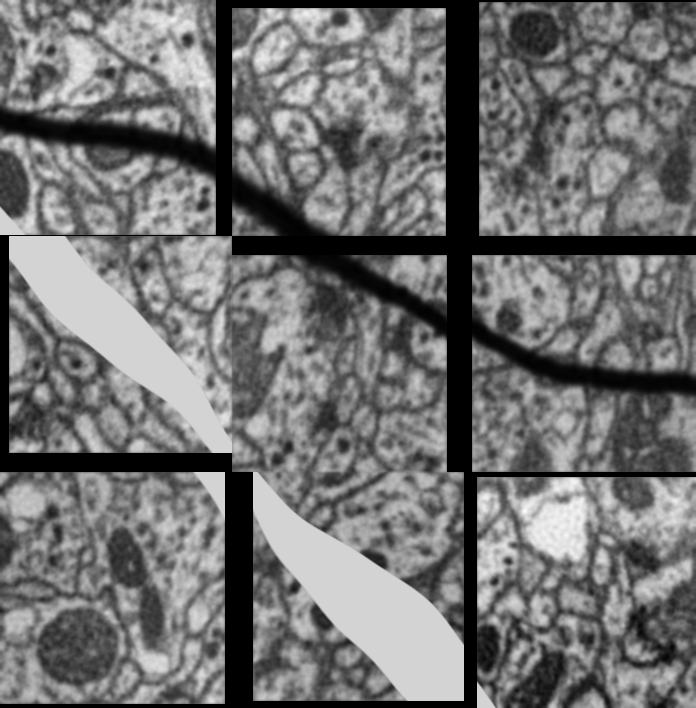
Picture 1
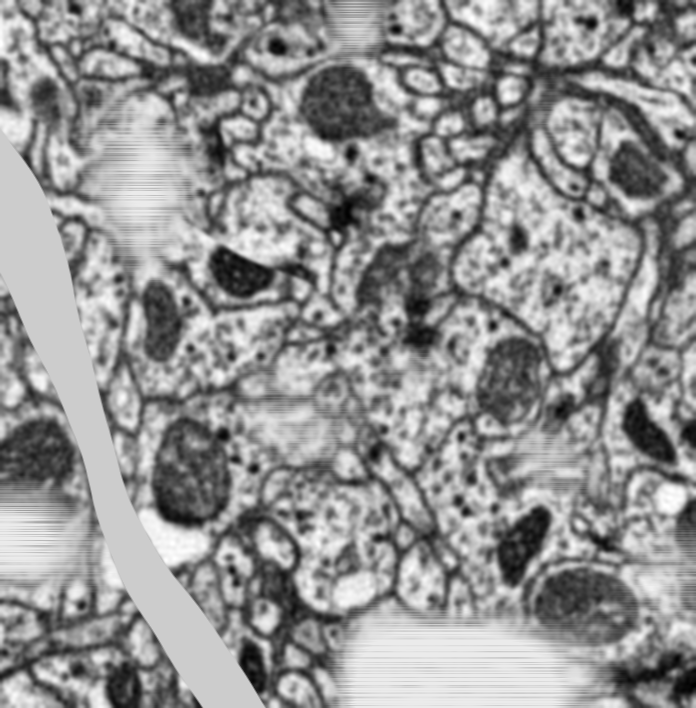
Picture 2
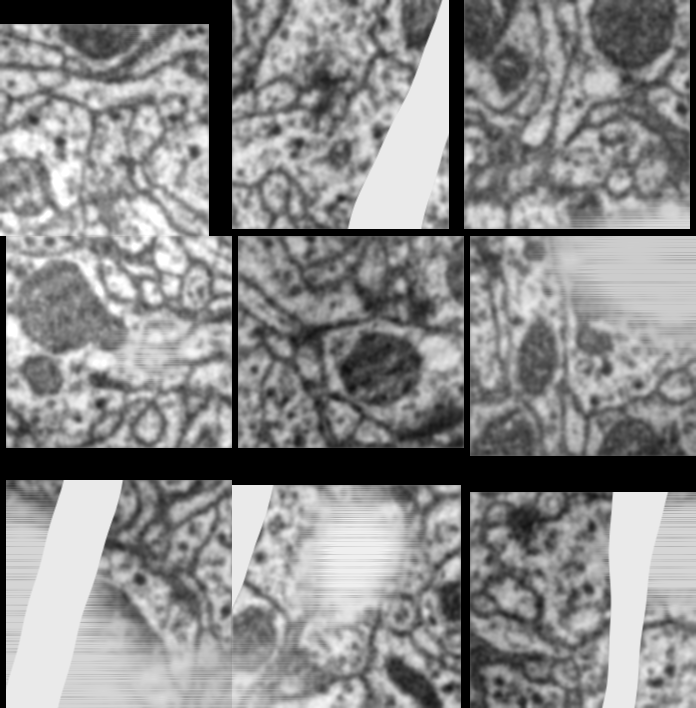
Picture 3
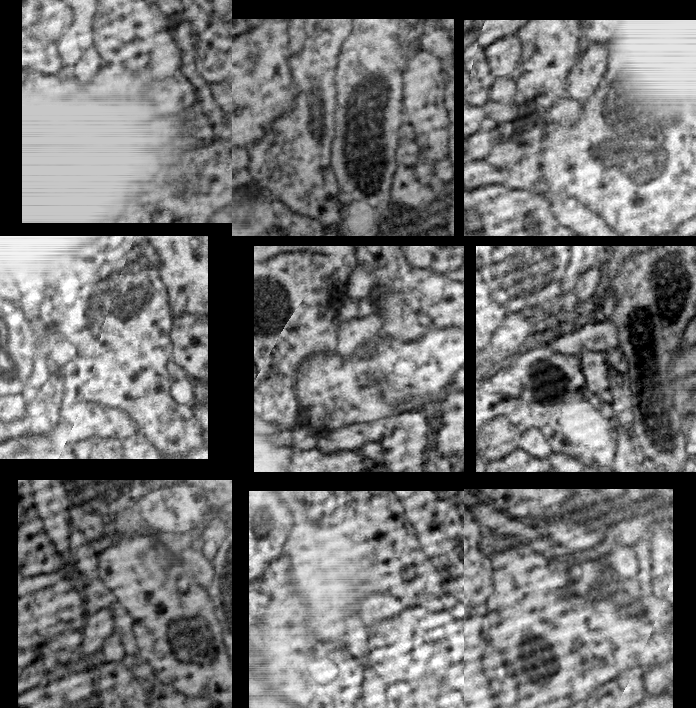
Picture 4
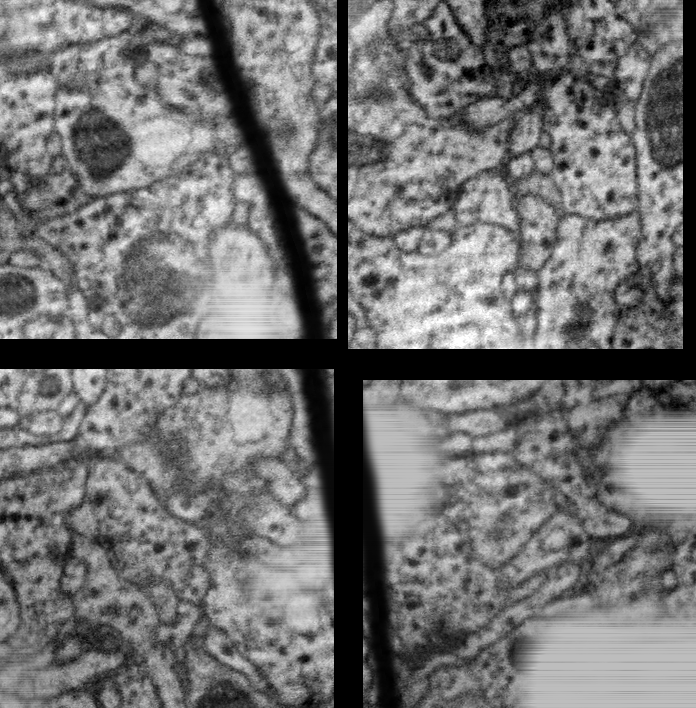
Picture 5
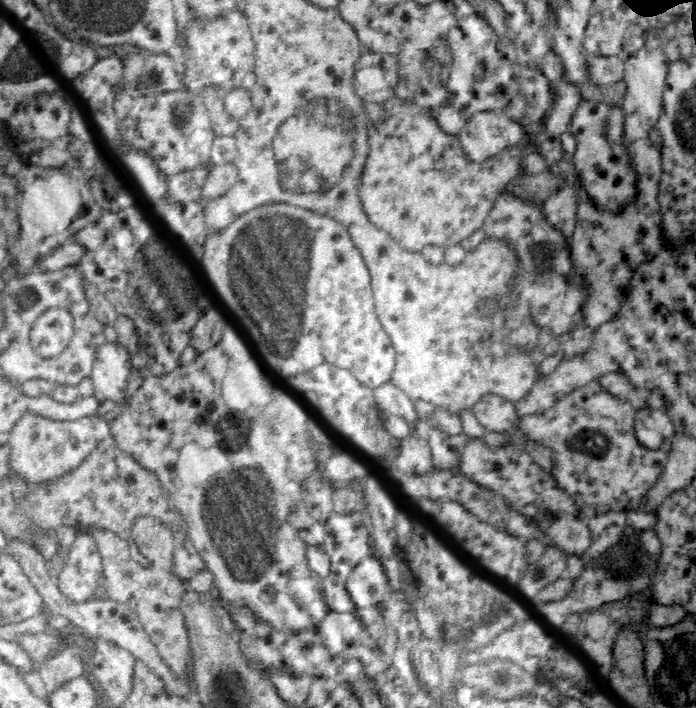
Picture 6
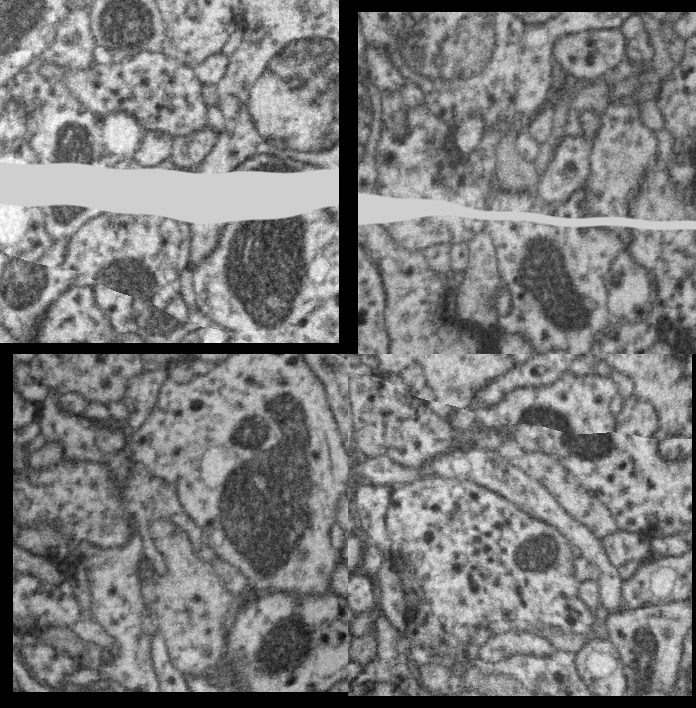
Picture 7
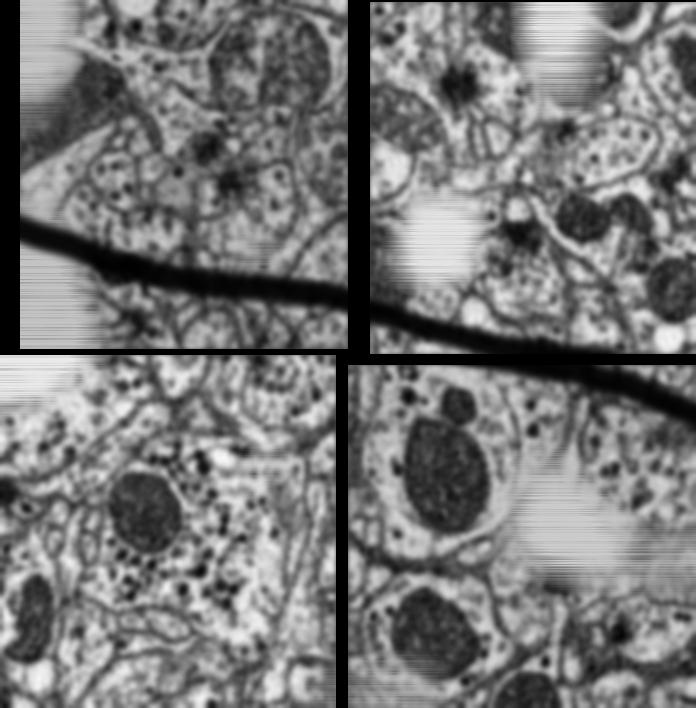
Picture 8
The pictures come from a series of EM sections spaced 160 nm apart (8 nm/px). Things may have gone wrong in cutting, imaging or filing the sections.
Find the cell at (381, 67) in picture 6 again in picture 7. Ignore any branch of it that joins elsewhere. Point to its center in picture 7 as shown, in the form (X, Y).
(388, 79)

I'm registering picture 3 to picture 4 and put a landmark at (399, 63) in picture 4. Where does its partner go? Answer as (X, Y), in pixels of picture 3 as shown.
(501, 270)

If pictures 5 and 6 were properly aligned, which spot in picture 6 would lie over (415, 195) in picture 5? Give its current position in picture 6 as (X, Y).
(435, 206)

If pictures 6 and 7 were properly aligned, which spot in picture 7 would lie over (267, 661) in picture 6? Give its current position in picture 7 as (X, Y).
(290, 668)

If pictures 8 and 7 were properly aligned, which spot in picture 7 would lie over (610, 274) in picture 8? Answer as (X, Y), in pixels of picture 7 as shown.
(45, 251)

